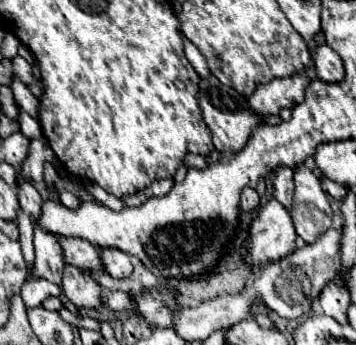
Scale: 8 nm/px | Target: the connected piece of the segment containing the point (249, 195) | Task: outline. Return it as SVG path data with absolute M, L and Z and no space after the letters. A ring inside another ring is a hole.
M244 188L242 190L242 194L240 194L242 210L254 210L254 208L258 208L258 202L260 202L260 196L254 188Z

